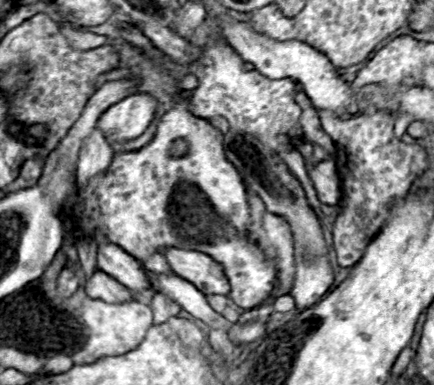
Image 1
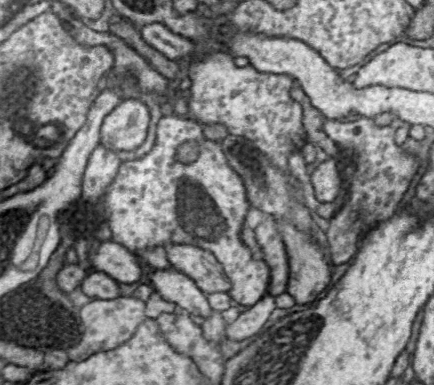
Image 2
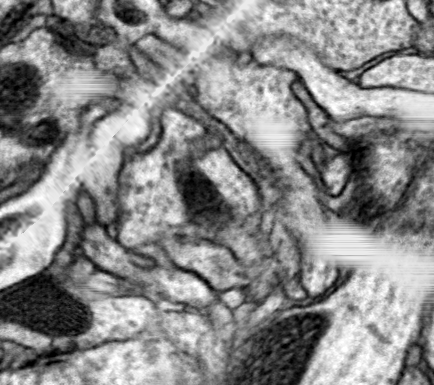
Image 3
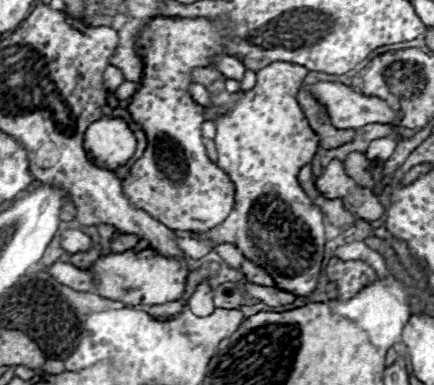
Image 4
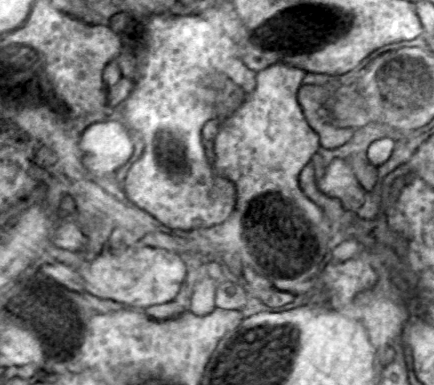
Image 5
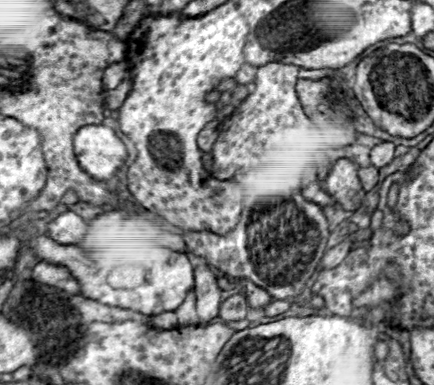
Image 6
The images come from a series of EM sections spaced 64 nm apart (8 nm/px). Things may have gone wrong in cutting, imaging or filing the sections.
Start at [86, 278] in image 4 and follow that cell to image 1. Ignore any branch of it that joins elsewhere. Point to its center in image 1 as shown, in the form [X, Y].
[109, 289]

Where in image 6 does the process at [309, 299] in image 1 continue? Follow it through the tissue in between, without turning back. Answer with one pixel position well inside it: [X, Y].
[277, 241]

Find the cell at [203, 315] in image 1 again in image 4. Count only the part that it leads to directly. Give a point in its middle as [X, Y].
[145, 278]

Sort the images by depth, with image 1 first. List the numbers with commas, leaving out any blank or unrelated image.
1, 2, 3, 4, 5, 6

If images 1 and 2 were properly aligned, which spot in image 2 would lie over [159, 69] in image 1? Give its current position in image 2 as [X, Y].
[152, 67]

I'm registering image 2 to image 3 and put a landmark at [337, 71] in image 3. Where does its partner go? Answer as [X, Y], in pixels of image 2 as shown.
[333, 70]

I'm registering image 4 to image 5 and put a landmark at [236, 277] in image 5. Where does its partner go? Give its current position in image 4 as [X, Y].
[236, 277]

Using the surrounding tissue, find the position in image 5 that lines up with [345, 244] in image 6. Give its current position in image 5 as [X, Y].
[349, 244]

